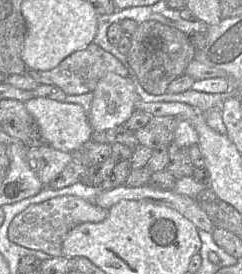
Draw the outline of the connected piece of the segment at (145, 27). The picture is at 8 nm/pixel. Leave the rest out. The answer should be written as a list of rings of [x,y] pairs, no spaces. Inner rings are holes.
[[[145,21],[137,25],[131,36],[131,46],[126,54],[127,62],[136,75],[141,87],[149,94],[167,93],[168,85],[185,73],[194,59],[195,49],[182,31],[158,21]]]

